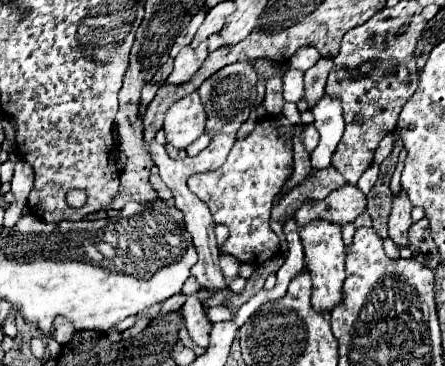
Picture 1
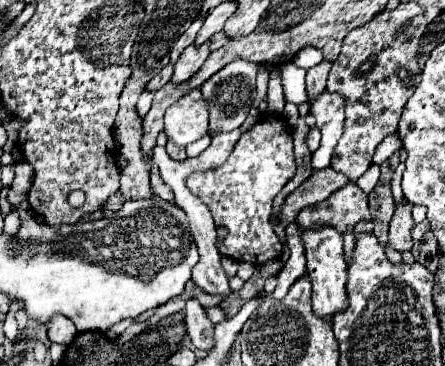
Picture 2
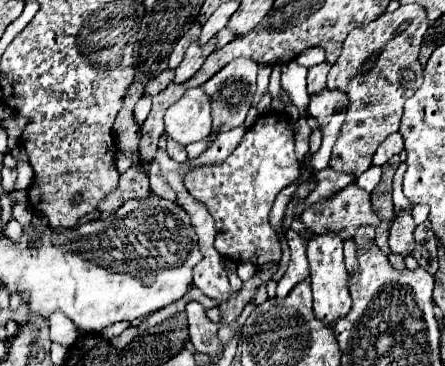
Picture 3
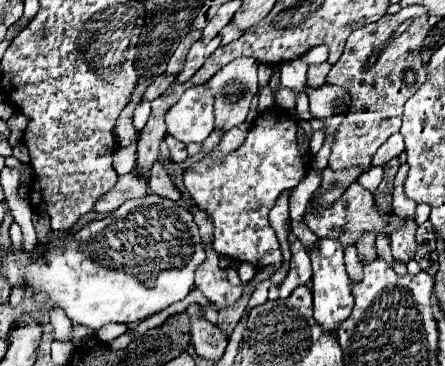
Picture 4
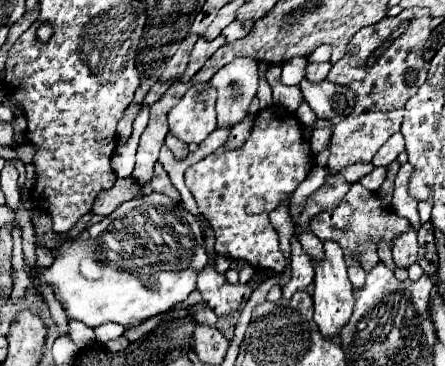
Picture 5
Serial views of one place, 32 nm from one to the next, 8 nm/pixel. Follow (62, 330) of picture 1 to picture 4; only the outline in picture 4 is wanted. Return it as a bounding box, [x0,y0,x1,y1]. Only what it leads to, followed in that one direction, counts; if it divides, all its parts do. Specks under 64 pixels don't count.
[50,308,74,342]

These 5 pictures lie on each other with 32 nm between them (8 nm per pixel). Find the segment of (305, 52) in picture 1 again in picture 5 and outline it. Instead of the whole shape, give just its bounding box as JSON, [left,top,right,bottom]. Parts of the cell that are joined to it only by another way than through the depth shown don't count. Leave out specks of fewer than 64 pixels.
[306,46,330,62]

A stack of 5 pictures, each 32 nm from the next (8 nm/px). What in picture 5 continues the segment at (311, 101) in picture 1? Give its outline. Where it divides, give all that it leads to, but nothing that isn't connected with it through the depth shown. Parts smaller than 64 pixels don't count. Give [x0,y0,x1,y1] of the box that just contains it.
[306,62,332,84]

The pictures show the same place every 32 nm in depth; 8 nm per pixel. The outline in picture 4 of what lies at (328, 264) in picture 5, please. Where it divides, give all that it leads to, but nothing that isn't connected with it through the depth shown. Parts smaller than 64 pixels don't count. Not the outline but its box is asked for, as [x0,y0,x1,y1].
[310,238,354,332]

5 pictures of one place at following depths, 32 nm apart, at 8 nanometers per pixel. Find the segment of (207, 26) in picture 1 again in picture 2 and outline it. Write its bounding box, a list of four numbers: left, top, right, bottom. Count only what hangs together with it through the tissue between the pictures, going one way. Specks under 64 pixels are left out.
[194,2,236,46]

